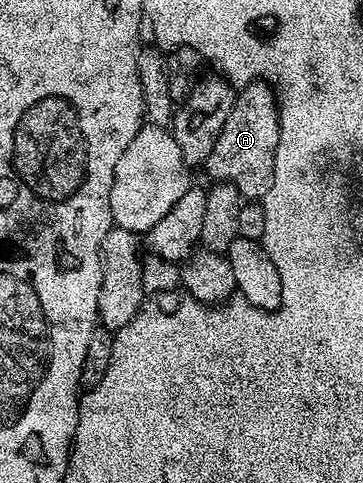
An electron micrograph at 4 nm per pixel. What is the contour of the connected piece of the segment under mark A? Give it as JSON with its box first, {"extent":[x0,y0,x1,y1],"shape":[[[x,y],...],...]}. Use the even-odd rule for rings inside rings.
{"extent":[202,81,280,200],"shape":[[[264,81],[250,83],[235,96],[229,116],[214,141],[213,151],[202,164],[203,170],[208,170],[209,180],[234,185],[241,200],[263,200],[272,184],[279,136],[280,109],[273,88]]]}

